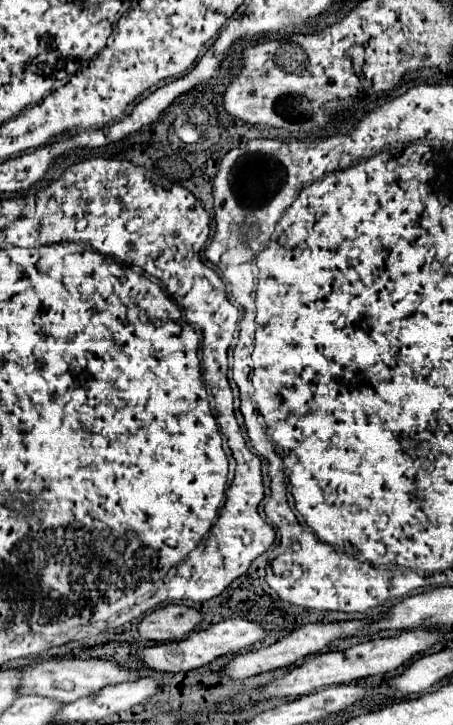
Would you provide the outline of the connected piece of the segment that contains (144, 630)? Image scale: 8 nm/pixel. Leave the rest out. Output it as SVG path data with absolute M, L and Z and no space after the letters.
M168 604L156 608L152 614L144 616L138 624L138 632L146 640L180 640L198 628L202 622L202 612L184 604Z

